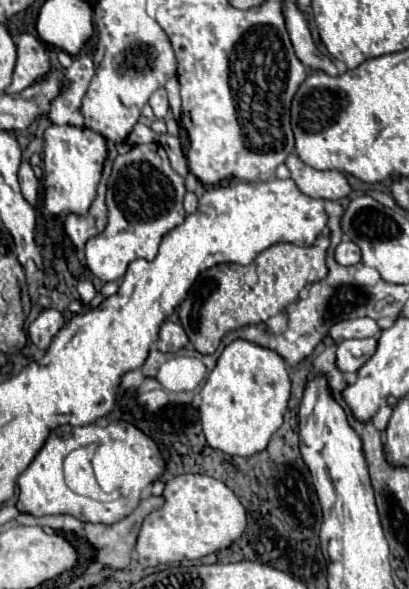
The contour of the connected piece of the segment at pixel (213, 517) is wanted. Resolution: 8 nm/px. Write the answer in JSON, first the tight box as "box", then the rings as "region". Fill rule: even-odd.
{"box":[136,473,246,567],"region":[[[190,473],[172,477],[162,495],[164,505],[152,511],[140,527],[136,551],[138,561],[144,567],[200,559],[228,547],[246,529],[246,509],[242,503],[226,485],[222,485],[222,481],[216,481],[208,475]]]}

